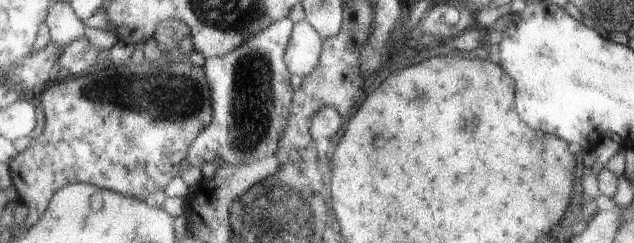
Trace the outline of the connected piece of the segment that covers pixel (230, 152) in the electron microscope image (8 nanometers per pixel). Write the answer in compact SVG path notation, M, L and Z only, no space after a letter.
M286 16L233 52L205 61L203 68L213 92L213 122L197 136L189 149L189 165L200 168L207 162L215 162L217 166L223 162L243 164L276 154L289 124L295 94L291 86L292 72L285 62L295 24Z

